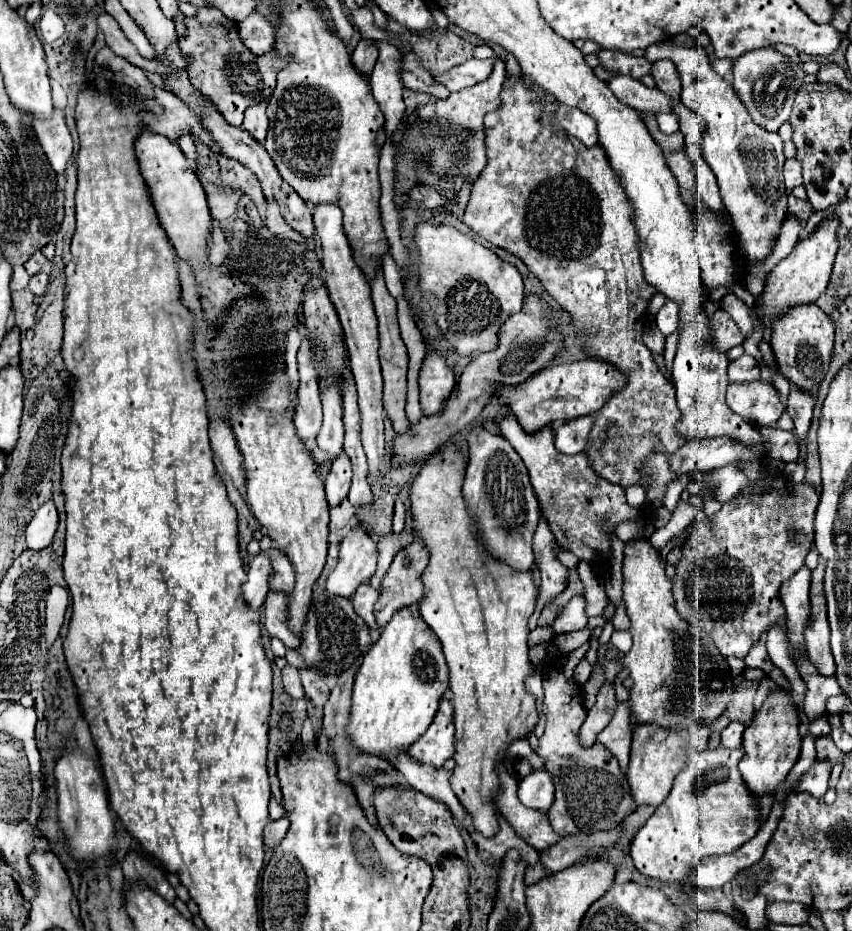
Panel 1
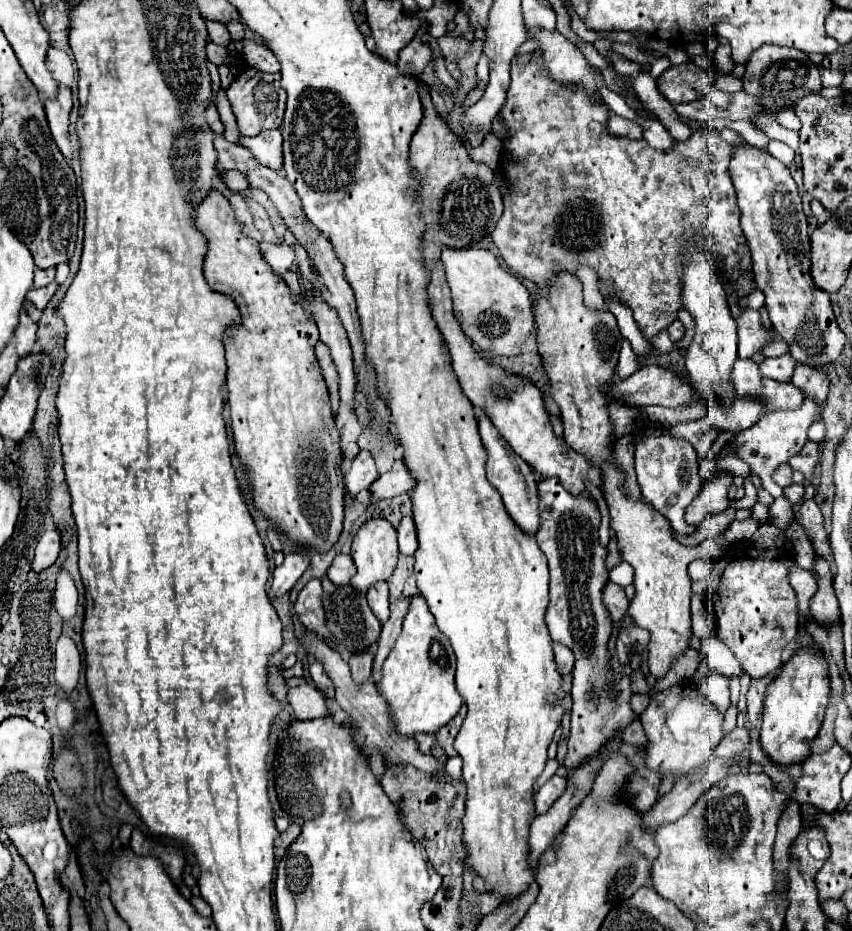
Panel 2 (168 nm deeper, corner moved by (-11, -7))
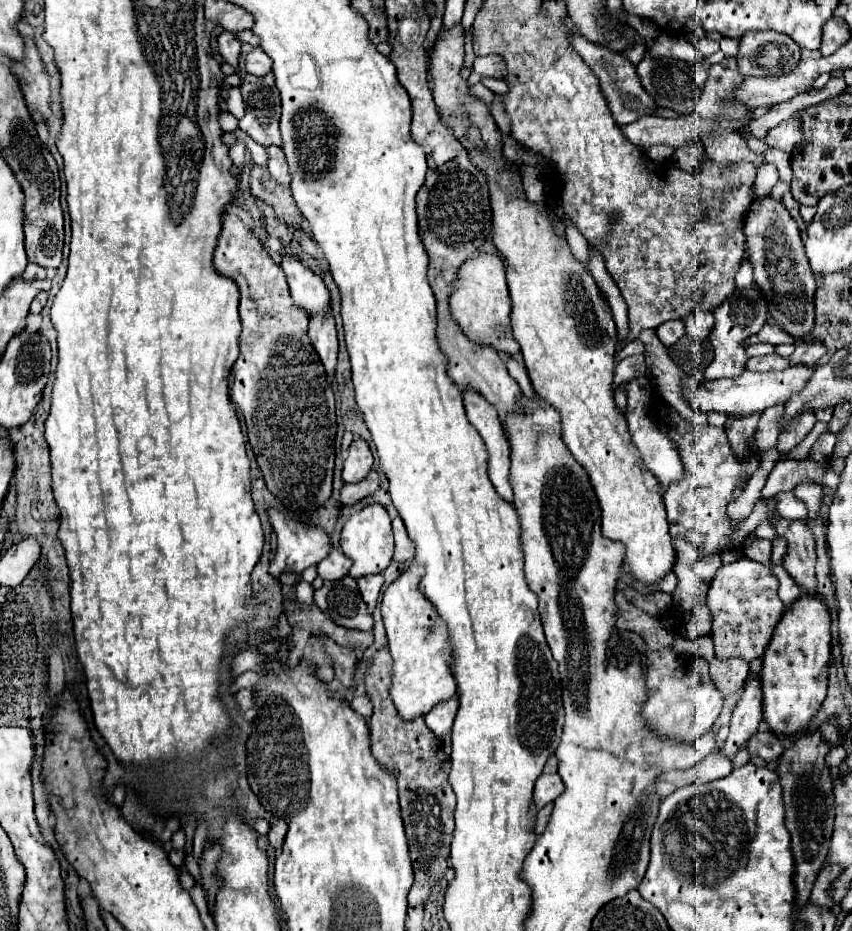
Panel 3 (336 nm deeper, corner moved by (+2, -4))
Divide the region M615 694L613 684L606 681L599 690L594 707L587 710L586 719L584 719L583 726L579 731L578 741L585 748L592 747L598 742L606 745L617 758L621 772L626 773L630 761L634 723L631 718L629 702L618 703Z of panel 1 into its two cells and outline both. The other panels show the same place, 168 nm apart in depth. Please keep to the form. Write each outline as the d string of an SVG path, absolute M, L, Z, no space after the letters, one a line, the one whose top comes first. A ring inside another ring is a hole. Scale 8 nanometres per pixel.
M606 681L599 690L594 707L587 710L586 719L579 731L578 741L582 747L589 748L598 743L599 734L609 725L618 707L615 694L613 684Z
M629 702L618 703L611 722L598 736L598 742L606 745L619 762L621 772L626 773L633 741L634 723Z

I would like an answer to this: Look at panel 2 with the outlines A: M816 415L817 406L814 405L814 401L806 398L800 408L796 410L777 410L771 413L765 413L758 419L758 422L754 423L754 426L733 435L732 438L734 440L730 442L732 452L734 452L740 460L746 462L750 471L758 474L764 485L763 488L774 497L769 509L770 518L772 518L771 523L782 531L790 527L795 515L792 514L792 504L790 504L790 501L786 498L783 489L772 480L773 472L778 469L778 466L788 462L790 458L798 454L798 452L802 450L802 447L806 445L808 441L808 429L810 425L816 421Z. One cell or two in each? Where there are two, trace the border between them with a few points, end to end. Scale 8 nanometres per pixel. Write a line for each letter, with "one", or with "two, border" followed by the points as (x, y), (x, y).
A: one

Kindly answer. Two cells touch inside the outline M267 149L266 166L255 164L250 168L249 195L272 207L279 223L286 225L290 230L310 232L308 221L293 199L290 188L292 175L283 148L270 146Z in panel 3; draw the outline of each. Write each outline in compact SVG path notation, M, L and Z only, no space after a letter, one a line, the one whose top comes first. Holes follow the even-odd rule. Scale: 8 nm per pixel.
M270 146L268 149L268 168L269 174L277 183L284 186L290 186L292 175L289 172L287 158L282 147Z
M255 164L250 170L249 195L272 207L279 223L286 225L290 230L310 232L308 221L297 207L290 186L277 183L266 166Z

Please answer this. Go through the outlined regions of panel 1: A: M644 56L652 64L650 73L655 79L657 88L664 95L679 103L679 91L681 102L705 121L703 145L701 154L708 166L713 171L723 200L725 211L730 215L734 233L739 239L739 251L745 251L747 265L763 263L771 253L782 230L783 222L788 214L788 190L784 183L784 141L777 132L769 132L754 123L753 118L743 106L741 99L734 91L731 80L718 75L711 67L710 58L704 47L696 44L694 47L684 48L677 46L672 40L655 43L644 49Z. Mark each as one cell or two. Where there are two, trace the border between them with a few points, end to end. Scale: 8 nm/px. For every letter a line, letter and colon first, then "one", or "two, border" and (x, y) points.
A: two, border (651, 63), (660, 58), (668, 58), (678, 72), (681, 90)

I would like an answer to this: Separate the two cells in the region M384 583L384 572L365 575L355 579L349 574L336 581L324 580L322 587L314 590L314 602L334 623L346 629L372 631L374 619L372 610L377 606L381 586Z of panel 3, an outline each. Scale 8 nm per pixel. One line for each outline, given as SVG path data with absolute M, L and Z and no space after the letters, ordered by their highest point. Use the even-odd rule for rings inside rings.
M384 572L365 575L365 577L359 577L356 580L365 604L368 605L369 610L374 610L378 604L381 586L384 583Z
M349 574L336 581L324 580L322 587L314 590L314 602L340 627L358 631L372 631L374 627L357 580Z

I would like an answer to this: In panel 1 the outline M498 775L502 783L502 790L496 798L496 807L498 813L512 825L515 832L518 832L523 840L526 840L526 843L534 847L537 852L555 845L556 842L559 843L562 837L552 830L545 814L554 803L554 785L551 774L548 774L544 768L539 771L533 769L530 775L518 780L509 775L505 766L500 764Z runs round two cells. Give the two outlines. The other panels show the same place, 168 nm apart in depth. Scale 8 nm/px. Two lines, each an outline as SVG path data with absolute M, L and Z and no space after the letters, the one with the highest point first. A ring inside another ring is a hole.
M500 764L498 775L502 783L502 790L496 798L498 813L508 821L526 840L528 845L541 852L555 843L559 843L562 837L552 830L548 817L544 812L539 812L525 807L518 798L518 779L515 779Z
M544 768L539 771L533 769L530 775L518 780L518 798L525 807L546 813L554 803L554 785L551 774L548 774Z

